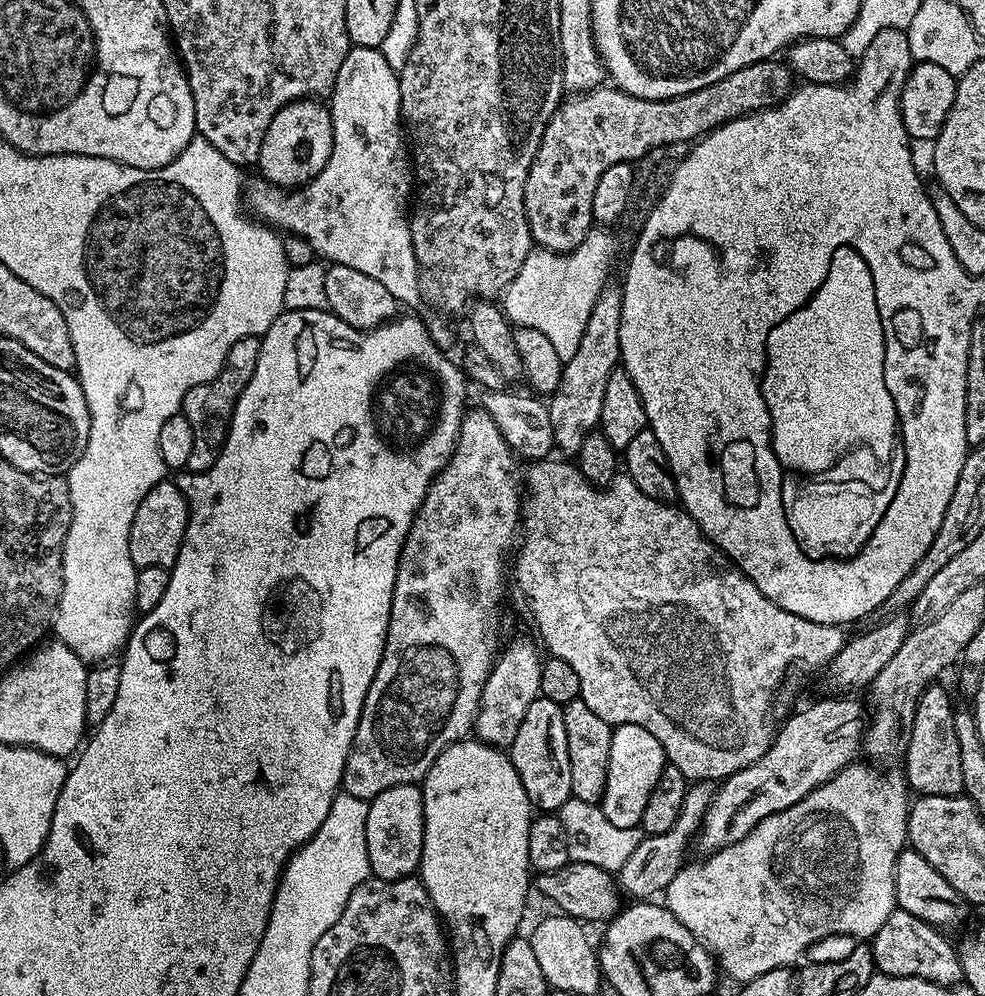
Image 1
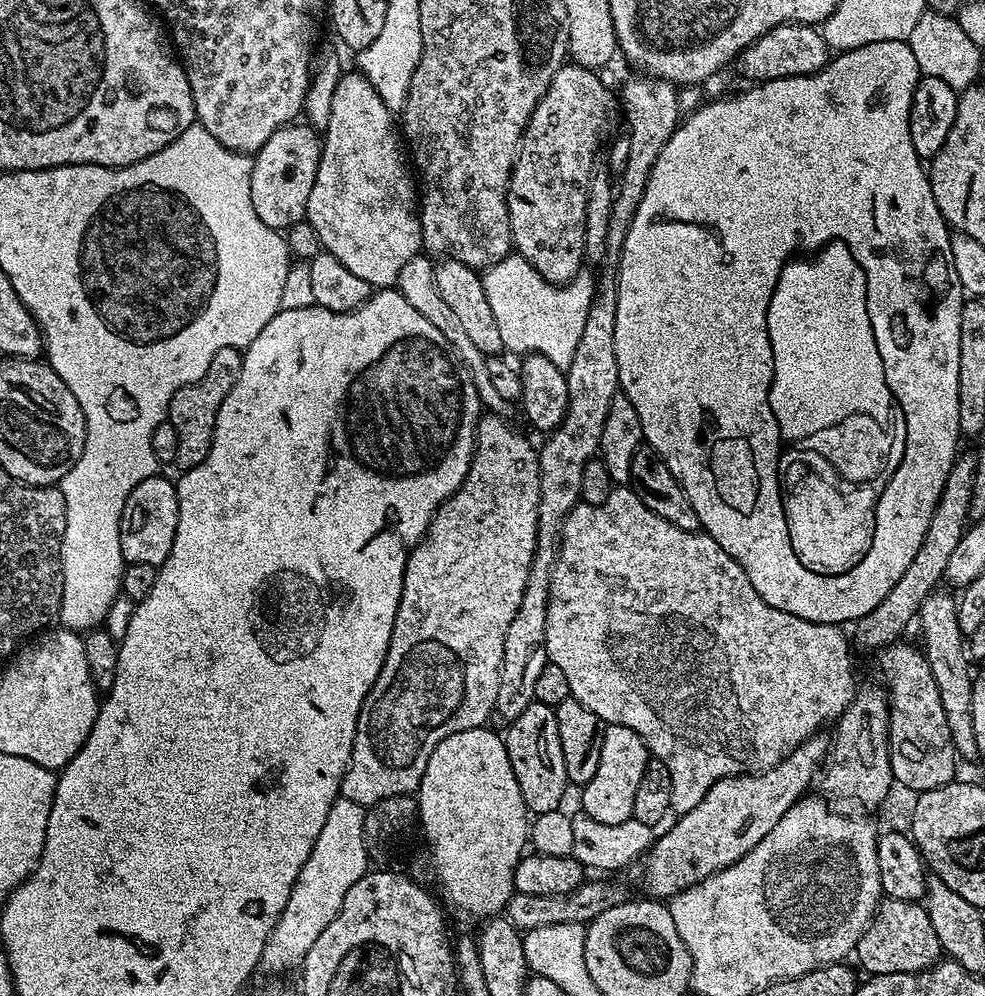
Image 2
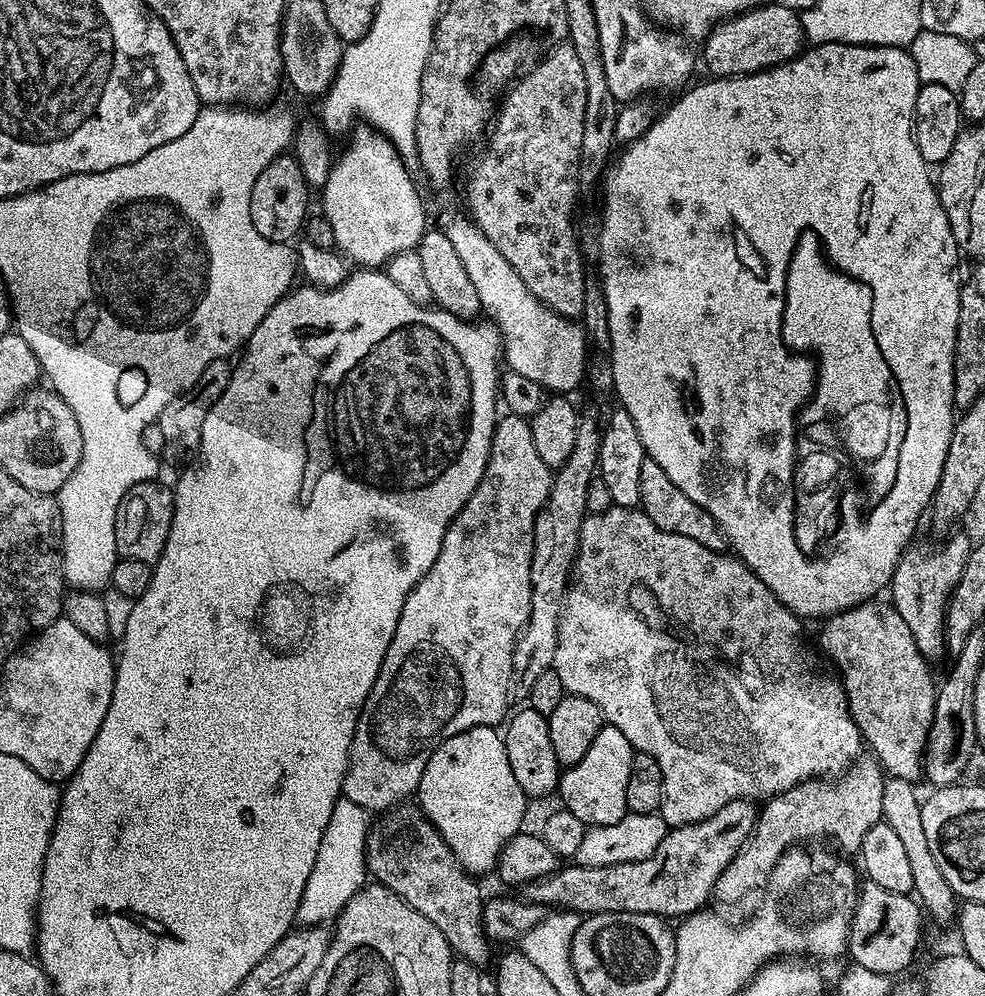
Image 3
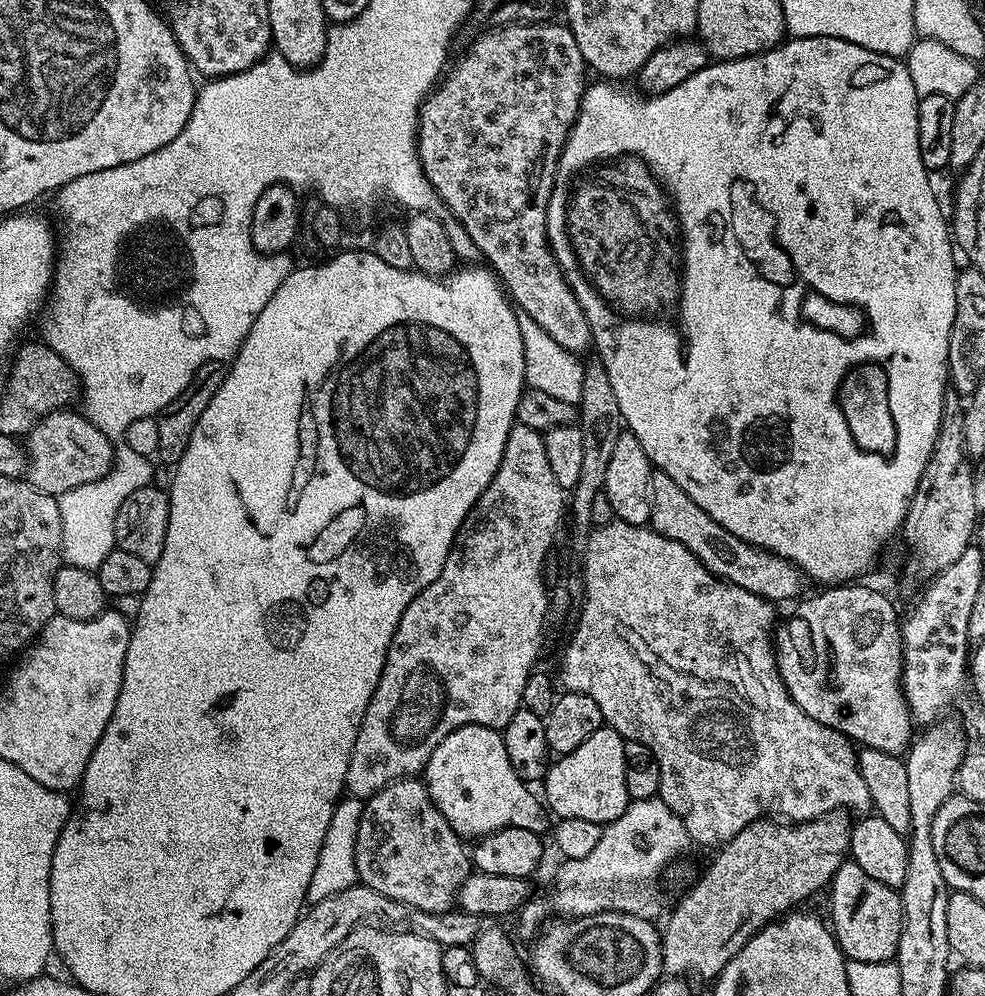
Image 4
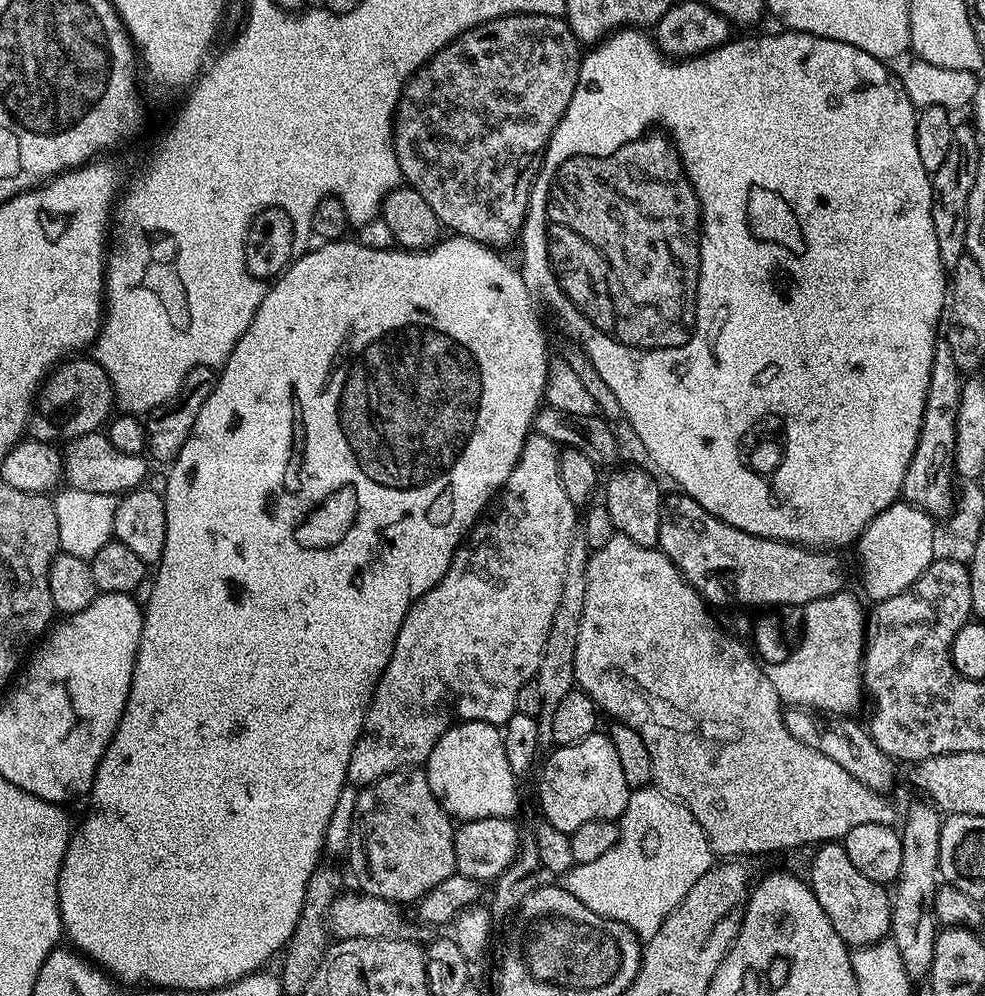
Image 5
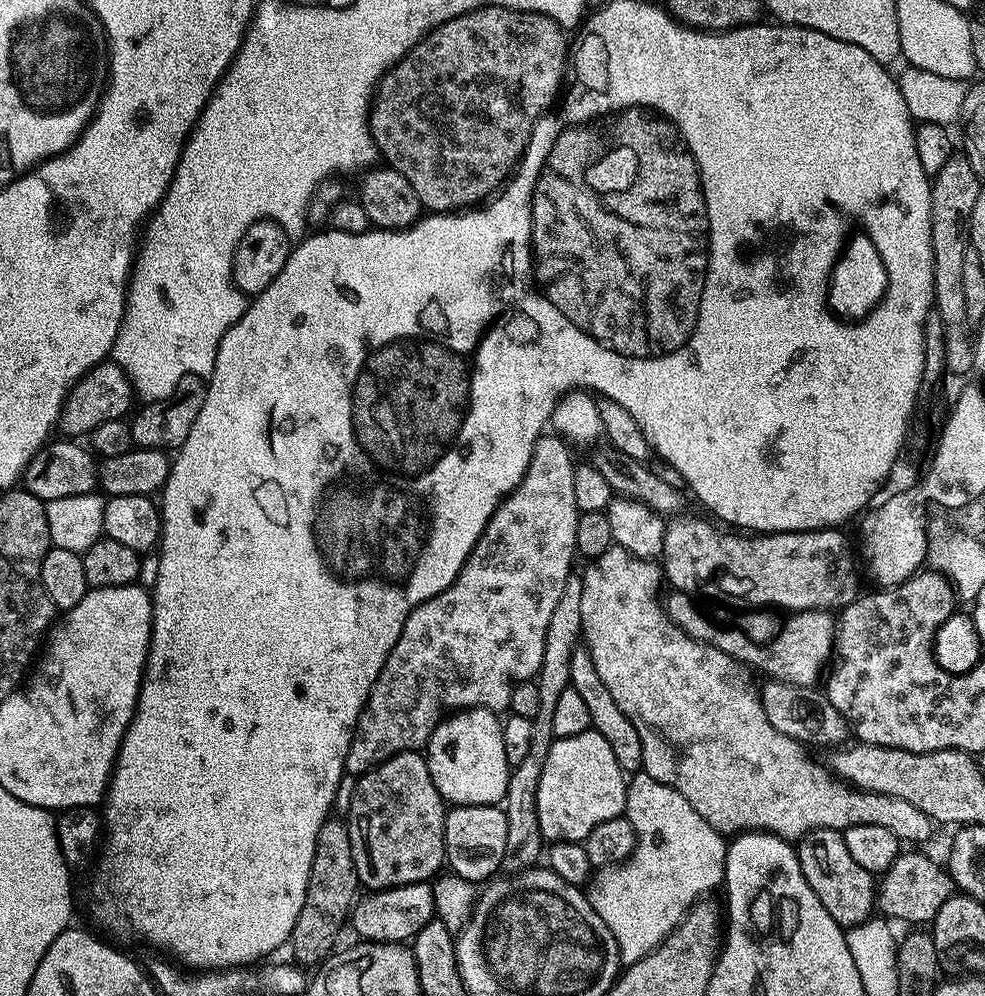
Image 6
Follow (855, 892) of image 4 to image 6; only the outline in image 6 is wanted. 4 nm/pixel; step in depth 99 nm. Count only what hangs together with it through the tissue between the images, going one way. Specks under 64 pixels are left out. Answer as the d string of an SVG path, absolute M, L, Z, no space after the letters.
M834 828L810 830L798 841L798 855L802 874L806 874L806 882L810 882L810 890L818 894L818 902L826 906L830 918L834 918L841 928L852 928L873 915L877 881L873 873L862 870L862 866L854 862L850 850L846 850L843 831Z

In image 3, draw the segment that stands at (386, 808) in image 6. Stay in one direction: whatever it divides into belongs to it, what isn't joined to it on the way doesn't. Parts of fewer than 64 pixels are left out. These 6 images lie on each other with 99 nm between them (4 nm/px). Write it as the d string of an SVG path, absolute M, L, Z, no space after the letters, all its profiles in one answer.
M401 802L395 808L389 808L388 811L379 813L371 821L366 846L364 847L364 863L366 872L375 883L386 886L398 894L418 914L425 918L430 918L438 930L446 938L446 942L452 947L453 953L459 959L468 960L472 964L481 966L487 965L488 959L493 959L490 947L490 941L484 934L484 900L480 896L480 888L475 884L473 873L467 870L454 858L450 846L442 838L442 834L428 821L424 812L412 802Z

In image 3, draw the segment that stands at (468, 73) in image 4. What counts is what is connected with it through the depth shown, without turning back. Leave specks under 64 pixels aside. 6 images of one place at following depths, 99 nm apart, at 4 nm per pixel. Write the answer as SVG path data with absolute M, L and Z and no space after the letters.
M568 42L556 45L527 71L503 93L499 101L500 117L497 120L495 117L492 137L491 132L487 137L488 149L477 158L468 176L467 211L472 223L478 225L490 242L494 242L498 254L502 254L502 258L518 270L518 278L526 282L526 290L530 290L534 298L560 316L580 318L586 271L584 260L576 249L576 240L572 237L572 203L582 192L580 151L586 114L586 79L578 55Z

